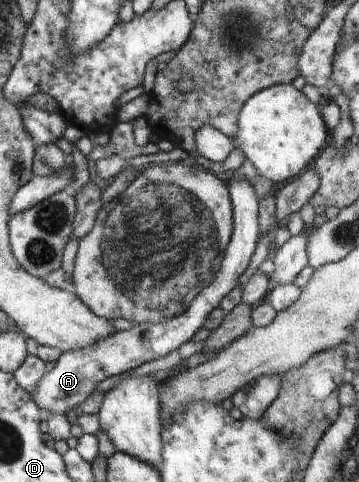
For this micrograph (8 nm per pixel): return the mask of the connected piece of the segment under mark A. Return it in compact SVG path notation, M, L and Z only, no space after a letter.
M242 171L228 173L224 179L233 205L233 232L216 277L213 277L213 280L196 294L192 305L189 305L180 317L173 317L167 322L142 322L130 330L115 331L114 334L93 346L62 352L54 364L49 366L36 385L36 389L30 393L42 413L66 415L84 403L86 398L96 390L100 381L125 374L142 363L158 359L183 343L191 341L198 329L204 326L206 317L220 305L222 298L239 285L240 276L246 271L261 235L259 200L254 192L254 186L248 182L249 179Z

